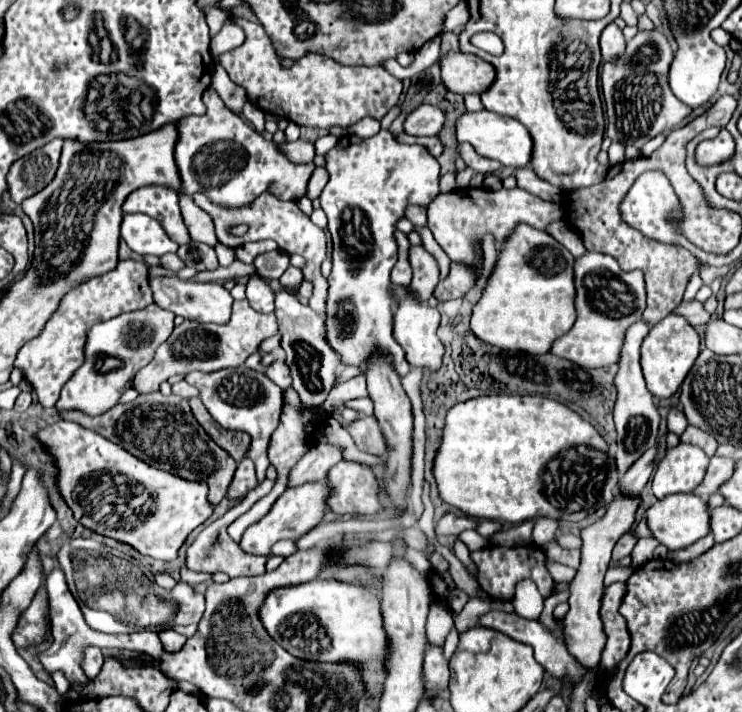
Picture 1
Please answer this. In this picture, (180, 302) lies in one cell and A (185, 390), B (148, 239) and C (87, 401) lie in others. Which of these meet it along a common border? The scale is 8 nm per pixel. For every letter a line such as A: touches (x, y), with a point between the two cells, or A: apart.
A: apart
B: apart
C: touches (164, 308)

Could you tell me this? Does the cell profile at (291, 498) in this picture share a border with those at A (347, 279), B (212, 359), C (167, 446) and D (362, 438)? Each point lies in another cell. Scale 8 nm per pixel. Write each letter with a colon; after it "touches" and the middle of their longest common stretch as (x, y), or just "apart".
A: apart
B: apart
C: apart
D: apart

